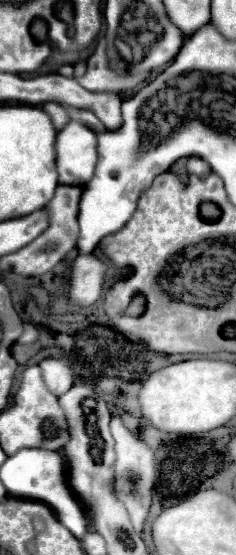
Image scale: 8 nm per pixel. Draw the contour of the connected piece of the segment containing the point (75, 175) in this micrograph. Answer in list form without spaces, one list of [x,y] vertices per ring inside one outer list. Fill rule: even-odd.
[[[68,122],[56,138],[56,164],[60,184],[84,186],[92,176],[98,162],[96,134],[82,122]]]

